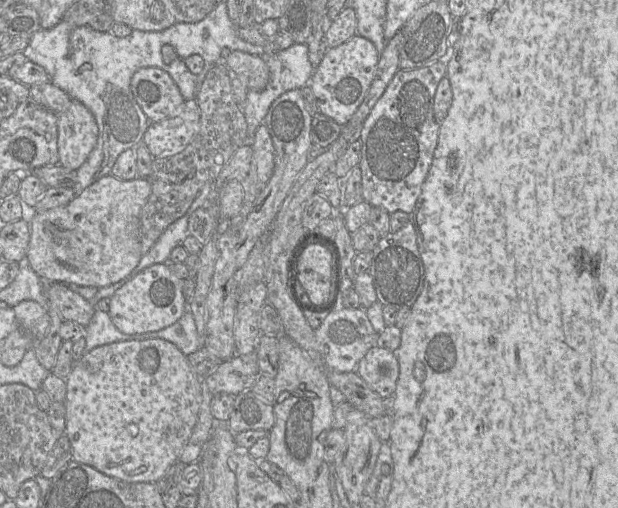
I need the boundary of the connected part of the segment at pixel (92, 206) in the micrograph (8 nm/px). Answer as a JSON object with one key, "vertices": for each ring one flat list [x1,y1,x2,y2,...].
{"vertices":[[107,175,88,186,65,206,42,212,28,210,30,241,26,261,45,283,65,283,98,289,117,283,134,270,142,257,140,216,150,193,151,184,146,178,121,180]]}

